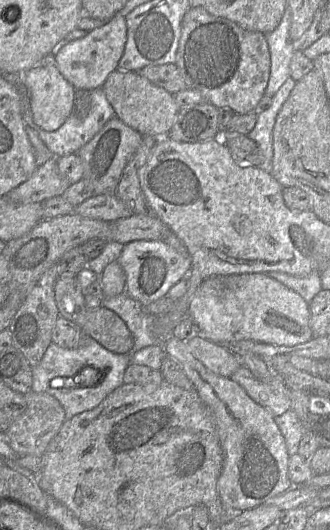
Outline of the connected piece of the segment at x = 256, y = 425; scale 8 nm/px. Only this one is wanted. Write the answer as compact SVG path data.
M171 336L162 347L166 355L180 364L215 420L224 454L217 483L223 506L233 511L252 509L289 490L292 487L288 477L289 454L274 416L250 398L230 377L217 375L207 369L189 352L185 341Z

